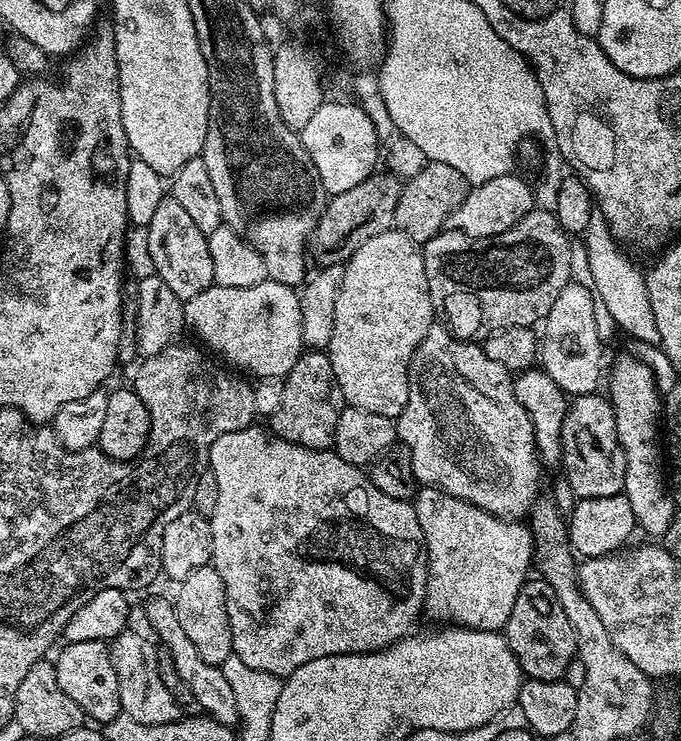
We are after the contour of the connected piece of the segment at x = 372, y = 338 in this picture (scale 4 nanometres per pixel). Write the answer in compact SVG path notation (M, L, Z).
M389 230L370 238L370 242L362 242L362 246L358 246L358 250L354 250L354 254L344 264L342 286L338 290L338 306L334 306L334 334L330 334L330 342L326 349L330 358L330 366L334 366L334 378L338 378L338 386L342 386L345 405L358 410L371 410L374 414L382 414L393 418L402 414L408 397L408 367L412 361L414 350L420 345L428 329L433 327L432 312L434 316L434 305L426 282L424 253L421 245L414 243L406 233L399 230Z

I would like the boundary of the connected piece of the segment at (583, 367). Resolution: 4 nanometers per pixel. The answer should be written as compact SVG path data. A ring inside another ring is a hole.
M571 280L555 298L554 305L542 322L538 354L538 360L544 372L554 379L565 395L571 397L596 392L603 377L602 344L596 316L598 302L593 289L587 283L584 284L578 280Z

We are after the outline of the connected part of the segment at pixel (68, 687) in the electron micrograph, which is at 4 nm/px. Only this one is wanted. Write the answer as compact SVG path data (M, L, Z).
M103 640L94 642L65 643L64 649L54 656L58 686L73 702L78 702L85 717L97 725L108 724L122 715L120 711L120 695L118 694L118 674L112 665L110 648Z

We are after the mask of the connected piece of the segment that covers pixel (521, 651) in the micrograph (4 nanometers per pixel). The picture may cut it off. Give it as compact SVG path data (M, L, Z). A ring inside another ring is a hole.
M542 578L524 581L502 635L514 658L518 658L520 671L530 680L563 680L567 666L577 657L574 626L570 626L562 602L558 602L554 590Z

